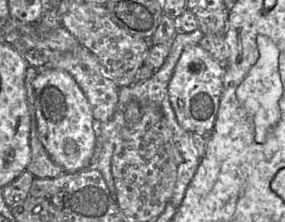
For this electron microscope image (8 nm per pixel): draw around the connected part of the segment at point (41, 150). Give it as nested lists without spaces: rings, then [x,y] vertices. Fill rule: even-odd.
[[[29,110],[31,126],[30,126],[30,147],[31,162],[27,170],[30,171],[35,178],[55,178],[65,173],[64,170],[54,163],[45,148],[43,147],[37,132],[37,118],[34,110]]]

